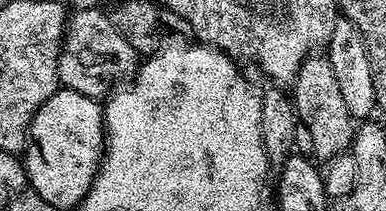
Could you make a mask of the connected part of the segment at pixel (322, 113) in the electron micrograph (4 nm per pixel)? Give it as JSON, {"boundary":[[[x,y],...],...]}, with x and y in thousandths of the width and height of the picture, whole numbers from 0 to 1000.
{"boundary":[[[806,261],[777,318],[756,389],[756,474],[780,592],[808,621],[811,739],[842,773],[915,692],[922,559],[891,493],[860,299],[839,261]]]}

